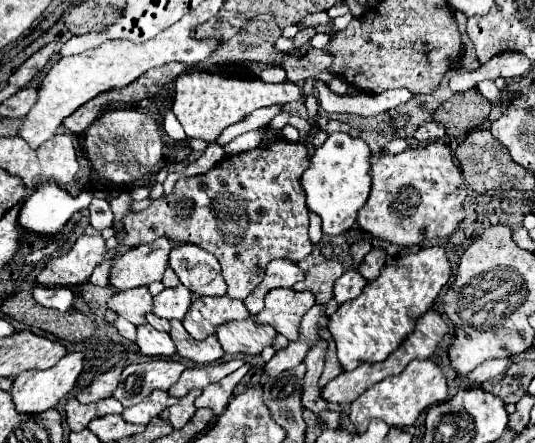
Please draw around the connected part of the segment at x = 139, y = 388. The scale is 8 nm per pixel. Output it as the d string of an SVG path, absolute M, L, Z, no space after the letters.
M148 360L130 364L124 368L120 384L112 396L124 406L134 406L152 390L168 390L184 370L186 366L174 360Z

